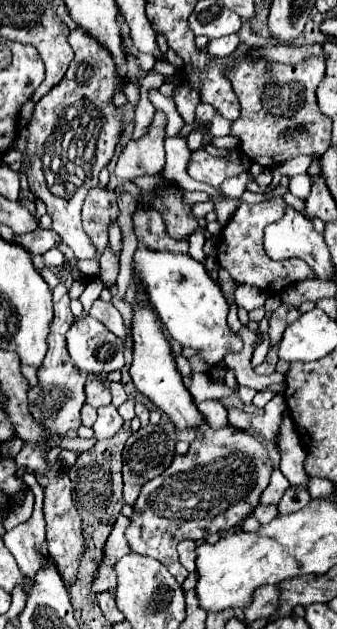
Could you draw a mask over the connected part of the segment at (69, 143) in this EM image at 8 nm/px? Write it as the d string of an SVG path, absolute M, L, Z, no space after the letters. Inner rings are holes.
M77 27L69 33L69 45L75 51L75 57L57 87L53 87L33 109L33 117L27 123L27 147L25 153L29 157L27 181L29 191L47 205L47 213L53 217L51 229L57 231L63 241L73 249L77 259L93 259L97 249L81 227L81 205L89 189L97 187L99 171L111 161L113 151L119 143L123 131L123 115L113 105L113 95L117 93L117 67L111 53L93 39L83 27Z

